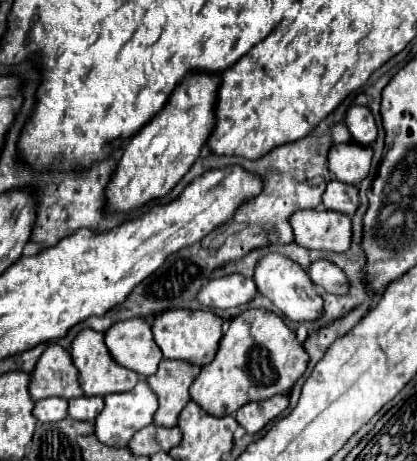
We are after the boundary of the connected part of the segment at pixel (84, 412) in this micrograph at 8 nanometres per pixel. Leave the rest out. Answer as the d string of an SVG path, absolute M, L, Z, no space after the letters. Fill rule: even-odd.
M78 397L68 401L68 415L78 421L94 421L96 415L102 411L104 399L94 397Z

